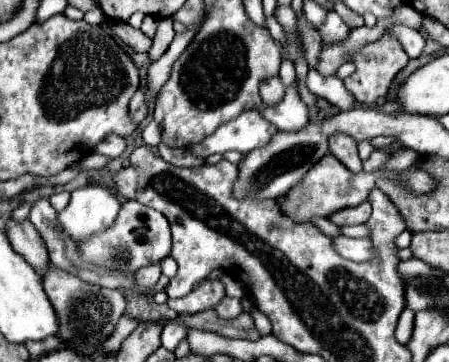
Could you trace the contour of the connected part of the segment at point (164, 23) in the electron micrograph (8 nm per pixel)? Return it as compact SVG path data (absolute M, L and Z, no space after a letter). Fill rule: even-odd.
M173 18L159 20L159 28L157 28L157 34L153 38L153 48L149 50L151 60L157 60L167 50L167 46L173 40L173 36L175 36L175 32L173 32Z

